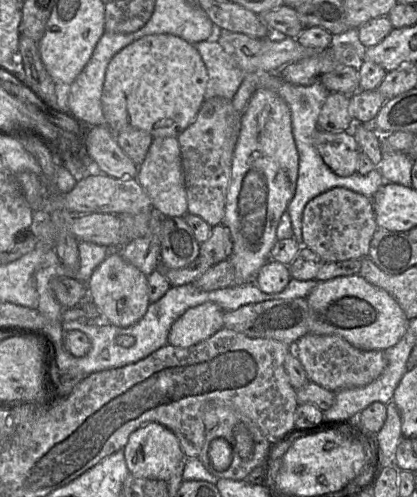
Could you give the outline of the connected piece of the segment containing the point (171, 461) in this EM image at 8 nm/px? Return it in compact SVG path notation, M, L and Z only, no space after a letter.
M148 422L133 431L123 449L129 472L137 478L167 481L186 457L176 435L157 422Z

